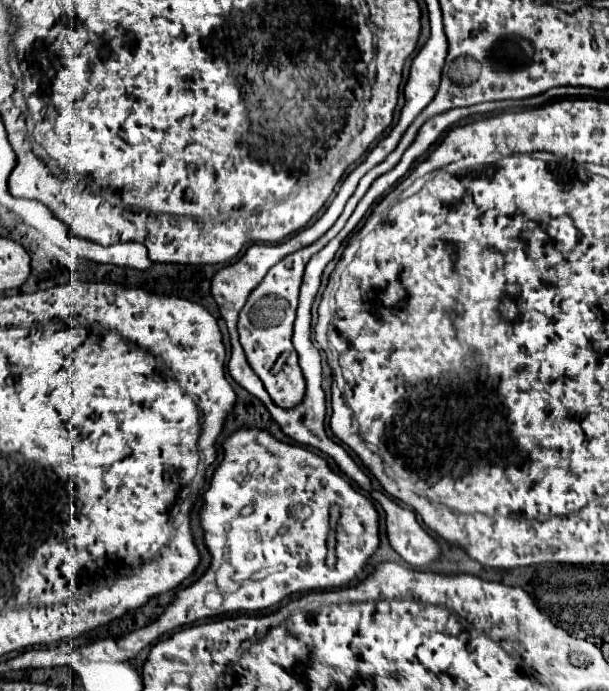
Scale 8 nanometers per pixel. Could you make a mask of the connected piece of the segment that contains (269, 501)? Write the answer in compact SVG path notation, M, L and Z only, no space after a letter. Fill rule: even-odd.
M240 429L224 441L224 459L218 465L218 469L214 471L212 485L204 497L206 497L206 503L200 511L200 517L202 517L204 541L212 553L210 569L194 585L178 591L176 601L148 627L138 629L118 641L112 641L112 639L98 641L96 653L94 653L96 659L106 657L110 661L126 661L126 659L132 659L134 655L138 655L144 647L156 643L166 633L170 633L178 627L190 625L198 619L214 617L214 615L228 613L228 611L262 611L262 609L280 605L290 595L342 587L358 577L358 573L362 571L368 557L380 545L378 513L376 513L370 499L366 499L362 493L352 489L346 478L334 473L326 465L326 461L322 457L318 457L316 453L312 453L310 449L280 443L270 433L260 431L260 429ZM250 503L254 505L254 511L250 515L242 515L242 509L248 507ZM332 505L340 507L340 515L334 525L330 525L330 507ZM332 529L334 529L334 537L336 537L336 551L334 551L336 561L332 565L328 565L326 553L328 553L328 535ZM224 561L236 569L236 575L232 577L232 581L236 583L236 591L232 591L232 593L222 591L216 583L216 571ZM264 569L266 569L266 573L262 573L262 577L258 579L258 573ZM210 591L222 593L224 601L222 601L220 609L210 609L204 605L204 595ZM108 643L116 645L116 649L114 647L104 649L104 645L108 645Z

